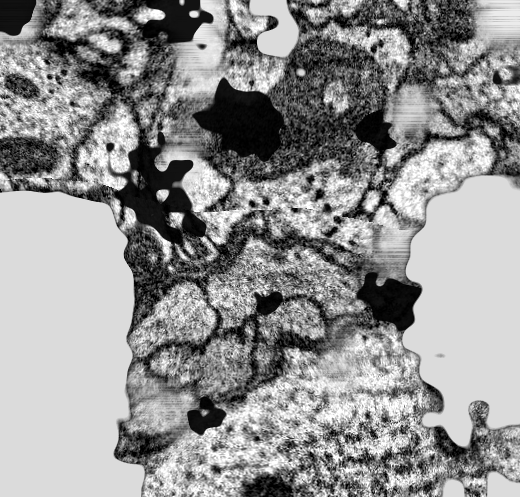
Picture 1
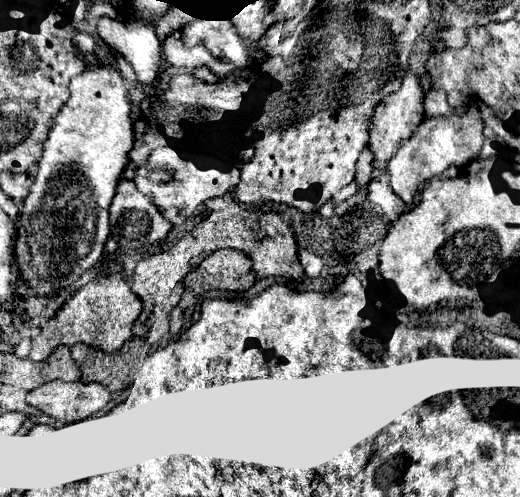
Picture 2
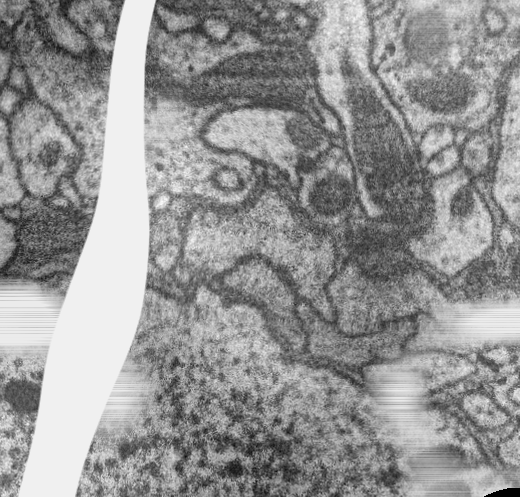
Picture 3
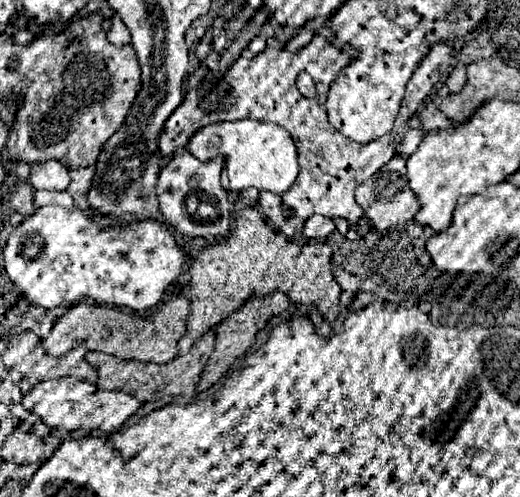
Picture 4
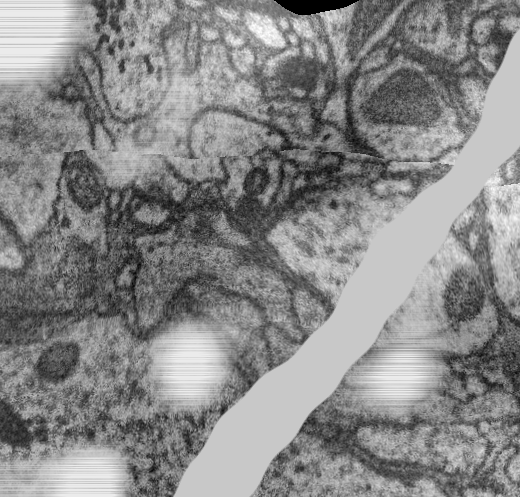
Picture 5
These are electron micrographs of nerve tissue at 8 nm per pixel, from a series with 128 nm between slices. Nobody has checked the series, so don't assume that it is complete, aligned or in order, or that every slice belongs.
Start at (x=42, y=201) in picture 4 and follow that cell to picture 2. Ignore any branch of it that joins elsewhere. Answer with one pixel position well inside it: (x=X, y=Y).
(x=7, y=204)

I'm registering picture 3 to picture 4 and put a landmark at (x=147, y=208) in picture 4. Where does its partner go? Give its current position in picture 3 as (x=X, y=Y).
(x=366, y=194)

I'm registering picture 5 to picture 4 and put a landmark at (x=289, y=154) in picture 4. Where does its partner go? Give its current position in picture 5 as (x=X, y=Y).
(x=202, y=142)

